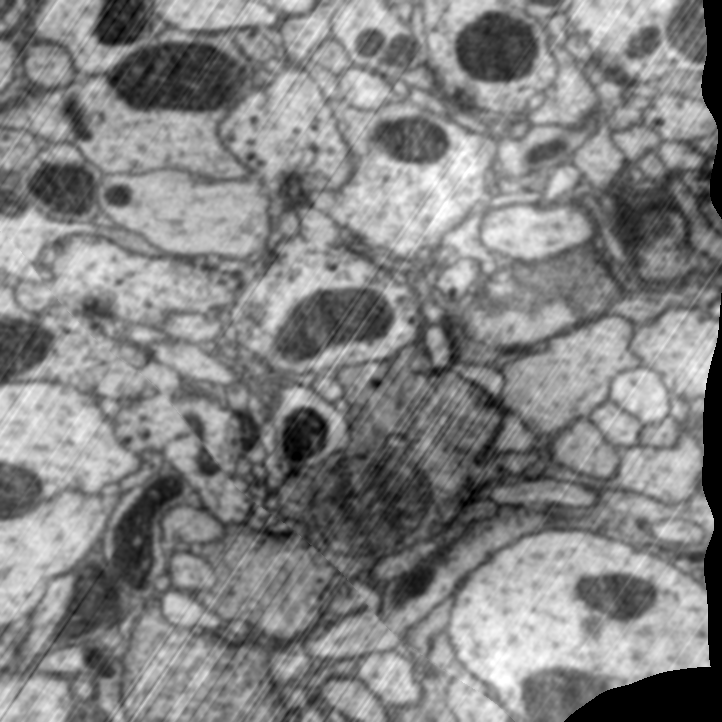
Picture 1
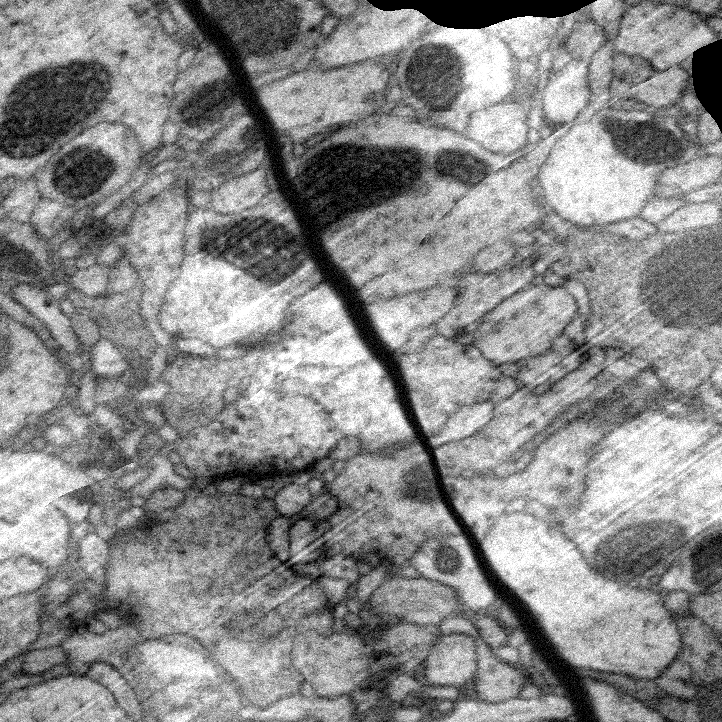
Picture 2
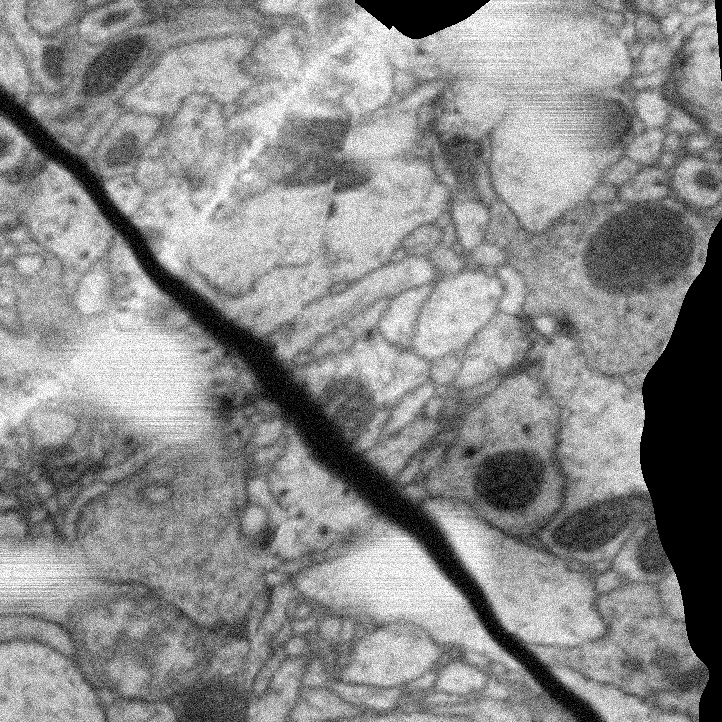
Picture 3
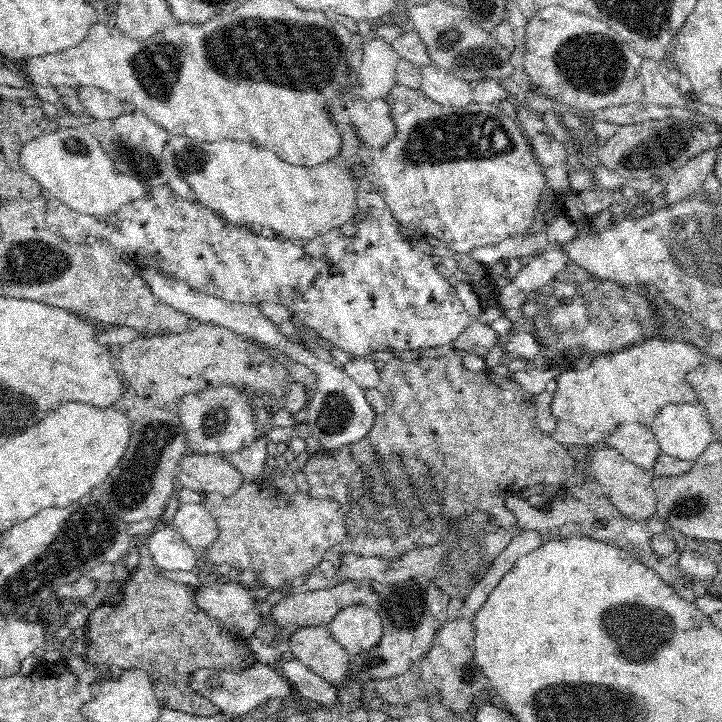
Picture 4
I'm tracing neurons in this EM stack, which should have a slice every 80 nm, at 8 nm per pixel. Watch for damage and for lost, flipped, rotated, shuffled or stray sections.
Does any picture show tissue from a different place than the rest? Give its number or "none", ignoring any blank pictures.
none

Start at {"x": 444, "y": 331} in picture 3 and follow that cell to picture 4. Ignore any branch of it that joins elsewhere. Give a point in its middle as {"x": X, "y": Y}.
{"x": 70, "y": 164}

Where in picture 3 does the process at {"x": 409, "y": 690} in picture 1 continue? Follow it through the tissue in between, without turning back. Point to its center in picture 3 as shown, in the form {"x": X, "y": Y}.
{"x": 262, "y": 721}

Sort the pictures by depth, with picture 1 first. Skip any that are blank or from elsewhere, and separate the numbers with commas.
1, 4, 2, 3

